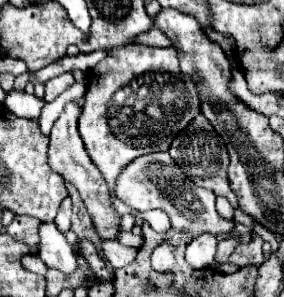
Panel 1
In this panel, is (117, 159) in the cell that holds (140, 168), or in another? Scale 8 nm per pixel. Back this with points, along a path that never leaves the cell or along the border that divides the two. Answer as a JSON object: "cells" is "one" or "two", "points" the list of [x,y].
{"cells":"two","points":[[138,213],[135,211],[135,208],[129,207],[123,200],[120,200],[116,194],[116,184],[120,174],[137,157],[154,152],[168,151]]}

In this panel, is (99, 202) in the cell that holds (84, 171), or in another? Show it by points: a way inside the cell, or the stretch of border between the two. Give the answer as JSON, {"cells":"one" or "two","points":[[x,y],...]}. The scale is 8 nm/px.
{"cells":"one","points":[[86,188]]}

